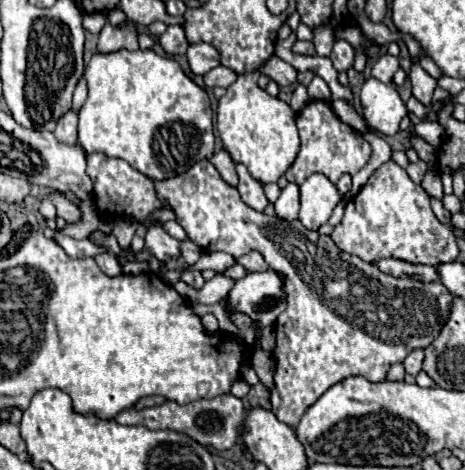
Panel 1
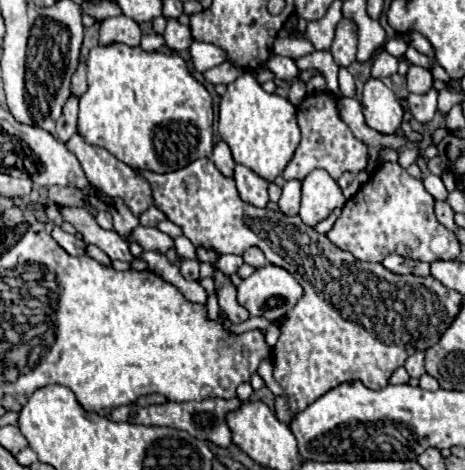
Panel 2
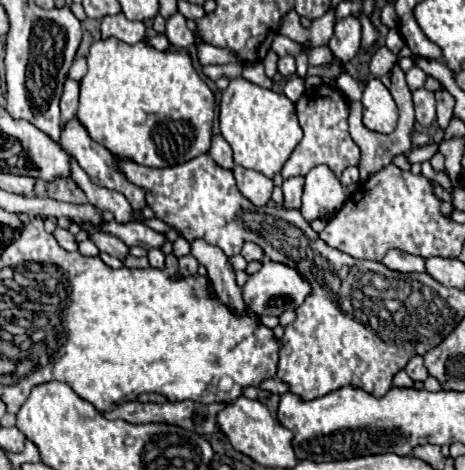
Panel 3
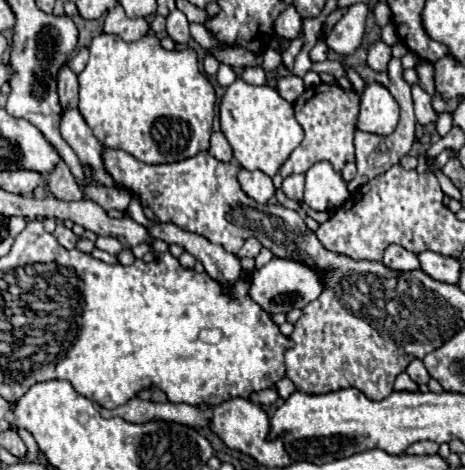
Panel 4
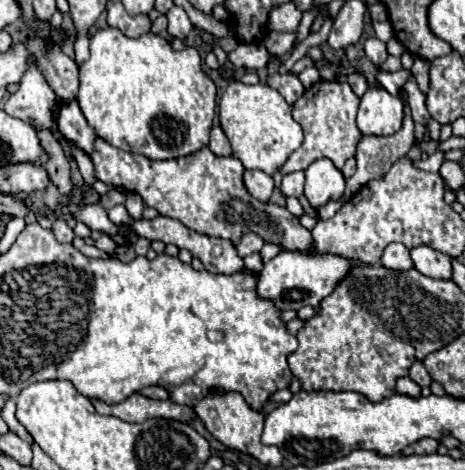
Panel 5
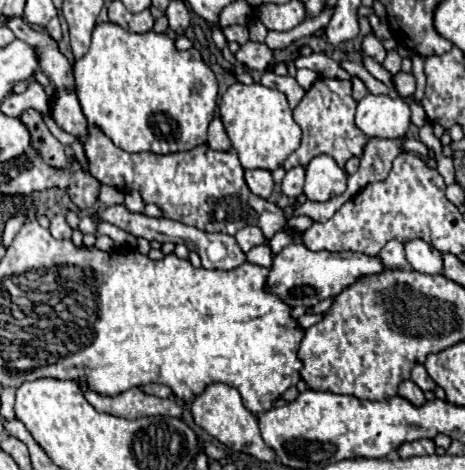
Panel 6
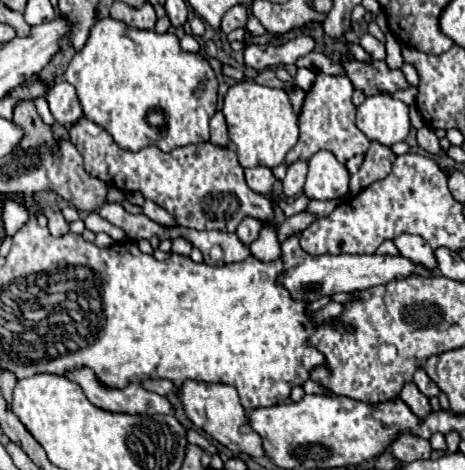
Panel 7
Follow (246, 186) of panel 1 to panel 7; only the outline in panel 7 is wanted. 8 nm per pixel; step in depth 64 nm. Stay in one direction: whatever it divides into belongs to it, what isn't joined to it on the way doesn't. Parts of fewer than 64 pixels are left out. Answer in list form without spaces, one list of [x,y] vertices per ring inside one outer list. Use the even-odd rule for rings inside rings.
[[[254,166],[246,170],[246,182],[248,186],[258,194],[268,194],[272,190],[272,184],[276,182],[274,174],[266,166]]]

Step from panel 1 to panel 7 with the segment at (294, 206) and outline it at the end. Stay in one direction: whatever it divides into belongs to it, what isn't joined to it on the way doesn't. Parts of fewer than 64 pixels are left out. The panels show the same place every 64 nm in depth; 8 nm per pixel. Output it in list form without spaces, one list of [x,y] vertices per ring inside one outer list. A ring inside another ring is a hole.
[[[304,160],[292,162],[292,164],[288,166],[286,178],[282,180],[282,184],[284,184],[284,194],[286,194],[286,196],[296,196],[296,194],[300,194],[302,188],[304,188],[306,174],[308,174],[308,162],[304,162]]]

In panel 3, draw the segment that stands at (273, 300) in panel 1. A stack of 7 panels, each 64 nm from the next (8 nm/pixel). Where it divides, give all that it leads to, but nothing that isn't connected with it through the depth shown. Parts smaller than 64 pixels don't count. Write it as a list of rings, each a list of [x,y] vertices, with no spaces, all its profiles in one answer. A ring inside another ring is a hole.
[[[264,260],[264,266],[252,274],[242,288],[246,306],[258,316],[280,316],[286,310],[294,310],[306,300],[308,294],[312,294],[312,286],[306,282],[306,278],[296,268],[274,260]]]

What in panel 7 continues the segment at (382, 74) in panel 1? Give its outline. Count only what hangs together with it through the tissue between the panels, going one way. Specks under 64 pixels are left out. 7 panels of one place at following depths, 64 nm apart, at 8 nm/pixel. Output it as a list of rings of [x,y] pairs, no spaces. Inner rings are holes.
[[[364,34],[360,38],[360,46],[374,58],[374,60],[384,60],[386,52],[384,52],[384,44],[380,40],[376,40],[372,34]]]

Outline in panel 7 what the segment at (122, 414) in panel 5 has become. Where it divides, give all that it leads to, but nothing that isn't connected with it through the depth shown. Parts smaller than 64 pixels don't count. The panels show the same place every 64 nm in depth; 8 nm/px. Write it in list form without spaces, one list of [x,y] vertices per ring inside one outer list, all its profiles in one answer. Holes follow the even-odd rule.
[[[80,366],[72,368],[64,374],[68,380],[80,384],[86,398],[108,412],[124,412],[124,414],[172,414],[170,402],[154,392],[142,388],[142,384],[132,382],[126,388],[110,388],[104,386],[92,368]]]

